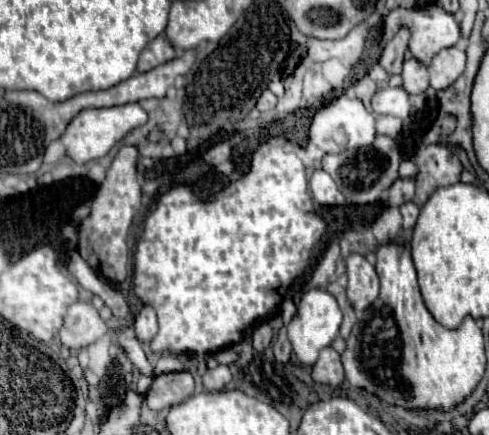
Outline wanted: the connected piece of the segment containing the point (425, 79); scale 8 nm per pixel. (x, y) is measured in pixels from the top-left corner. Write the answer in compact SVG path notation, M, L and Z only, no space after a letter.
M407 59L403 63L403 89L409 95L419 95L429 87L429 73L427 67L423 63L419 63L417 59Z

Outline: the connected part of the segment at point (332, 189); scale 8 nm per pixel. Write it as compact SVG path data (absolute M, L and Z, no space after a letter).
M319 169L319 171L315 171L315 173L311 175L309 185L311 185L313 199L315 199L319 205L337 207L337 205L343 205L343 203L345 203L343 193L337 189L337 185L335 185L335 181L329 177L329 173L325 173L323 169Z

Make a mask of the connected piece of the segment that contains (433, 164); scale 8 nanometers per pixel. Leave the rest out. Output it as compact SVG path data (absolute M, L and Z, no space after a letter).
M427 145L419 149L413 157L417 161L417 175L415 175L415 205L425 205L429 195L443 185L459 183L463 165L457 155L453 155L445 145Z

